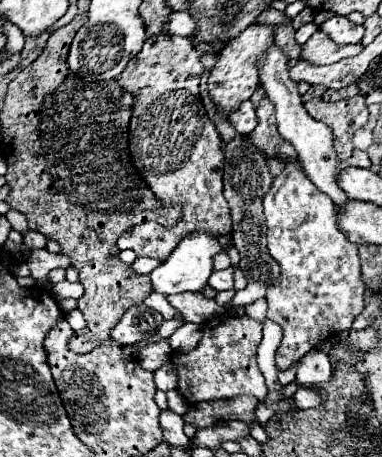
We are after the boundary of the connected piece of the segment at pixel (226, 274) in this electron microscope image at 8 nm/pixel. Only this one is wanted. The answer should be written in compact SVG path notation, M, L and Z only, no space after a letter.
M232 267L230 269L224 269L224 271L212 271L210 279L208 279L208 285L216 291L226 291L226 289L232 289L234 287L234 277L232 277Z

